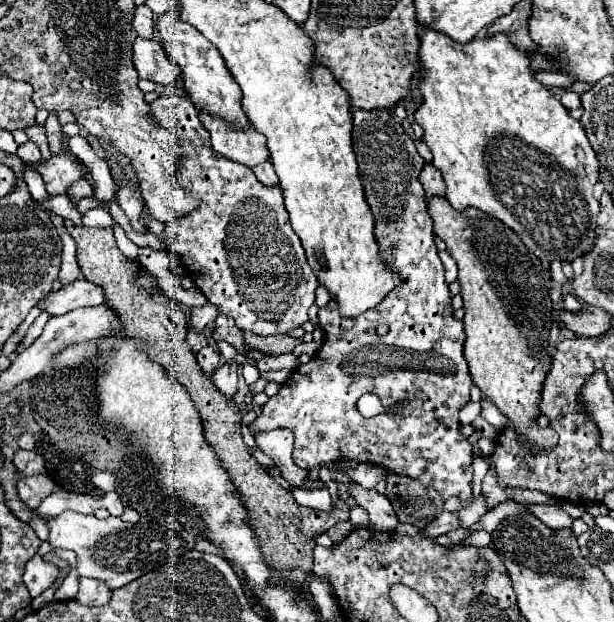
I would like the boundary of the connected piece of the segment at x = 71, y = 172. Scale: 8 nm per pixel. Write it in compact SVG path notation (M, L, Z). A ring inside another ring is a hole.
M66 134L62 136L62 142L64 142L62 154L52 154L50 160L46 162L38 160L30 164L30 168L44 178L44 184L50 196L68 194L70 186L76 184L80 178L84 178L84 172L86 172L86 166L70 152Z

